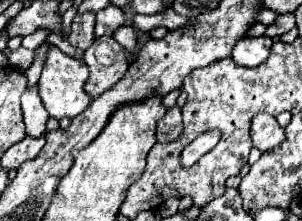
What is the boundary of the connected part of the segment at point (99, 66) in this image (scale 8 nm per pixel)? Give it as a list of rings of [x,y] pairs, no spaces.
[[[112,36],[96,38],[94,44],[84,52],[84,62],[90,70],[86,90],[94,98],[110,90],[130,66],[124,48]]]

